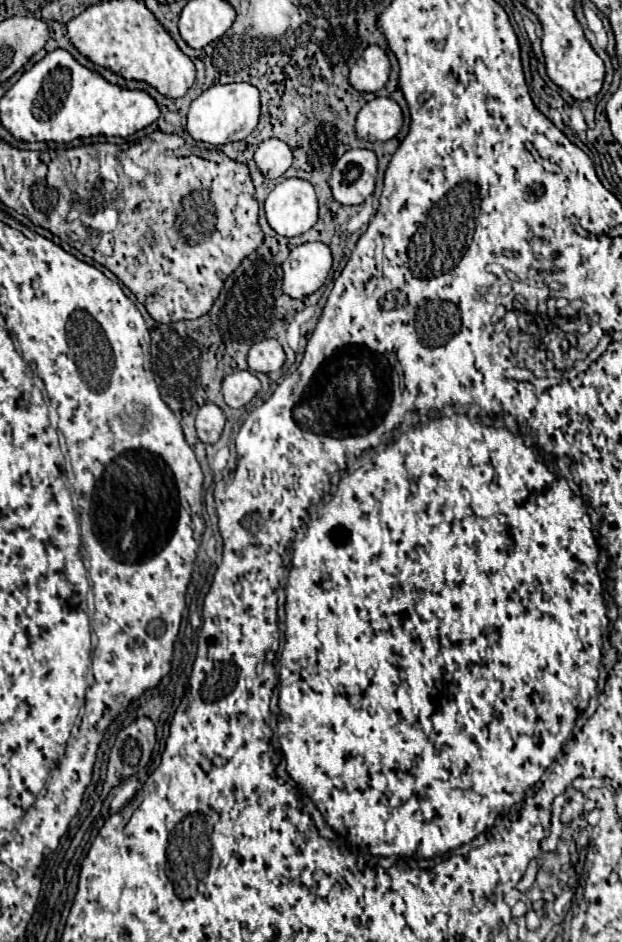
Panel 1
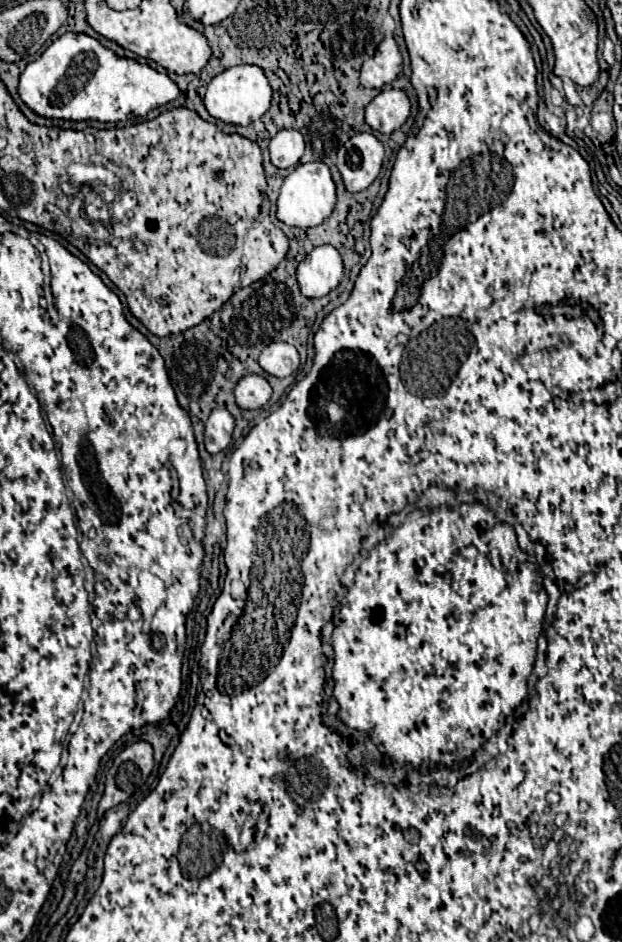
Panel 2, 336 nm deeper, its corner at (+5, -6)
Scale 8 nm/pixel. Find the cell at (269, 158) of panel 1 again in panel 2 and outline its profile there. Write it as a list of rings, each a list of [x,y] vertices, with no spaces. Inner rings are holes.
[[[281,129],[269,143],[271,163],[279,169],[295,167],[303,155],[303,137],[299,131],[293,129]]]

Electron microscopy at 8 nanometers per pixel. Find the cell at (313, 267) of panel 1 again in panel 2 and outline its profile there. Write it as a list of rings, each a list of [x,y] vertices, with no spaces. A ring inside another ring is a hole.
[[[315,247],[297,267],[297,283],[305,297],[325,297],[343,279],[343,261],[335,247]]]

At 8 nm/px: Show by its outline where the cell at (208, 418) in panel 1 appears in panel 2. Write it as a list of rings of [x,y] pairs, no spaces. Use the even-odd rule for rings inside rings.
[[[225,407],[213,409],[213,413],[205,423],[205,449],[209,453],[223,451],[231,443],[233,427],[235,427],[235,421]]]

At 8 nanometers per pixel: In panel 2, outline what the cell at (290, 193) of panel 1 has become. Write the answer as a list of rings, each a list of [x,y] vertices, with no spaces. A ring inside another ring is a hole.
[[[313,161],[295,167],[295,171],[285,177],[277,199],[277,219],[291,227],[315,227],[331,215],[333,207],[335,207],[335,183],[331,179],[329,167],[325,163]]]

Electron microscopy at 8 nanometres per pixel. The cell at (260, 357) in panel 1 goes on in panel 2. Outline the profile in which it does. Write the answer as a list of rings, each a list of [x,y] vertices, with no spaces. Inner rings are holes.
[[[271,343],[261,351],[259,365],[275,377],[287,377],[299,367],[299,353],[289,343]]]

